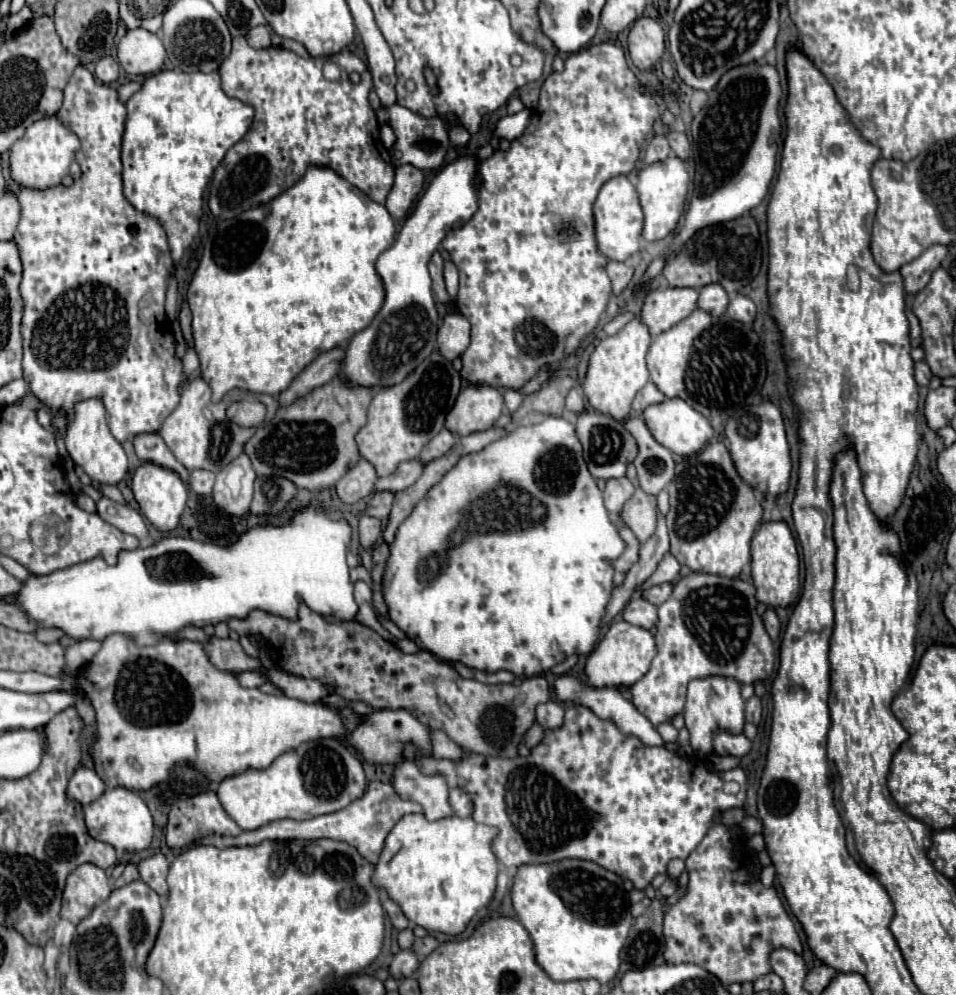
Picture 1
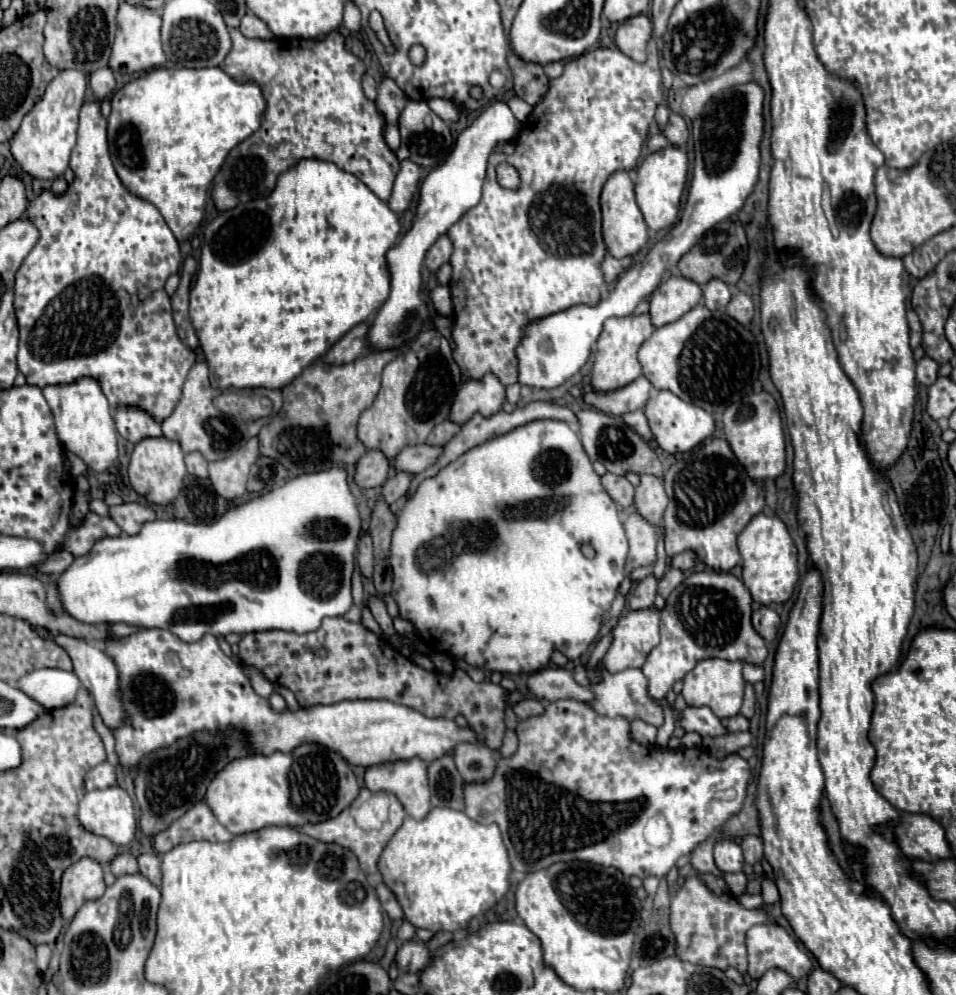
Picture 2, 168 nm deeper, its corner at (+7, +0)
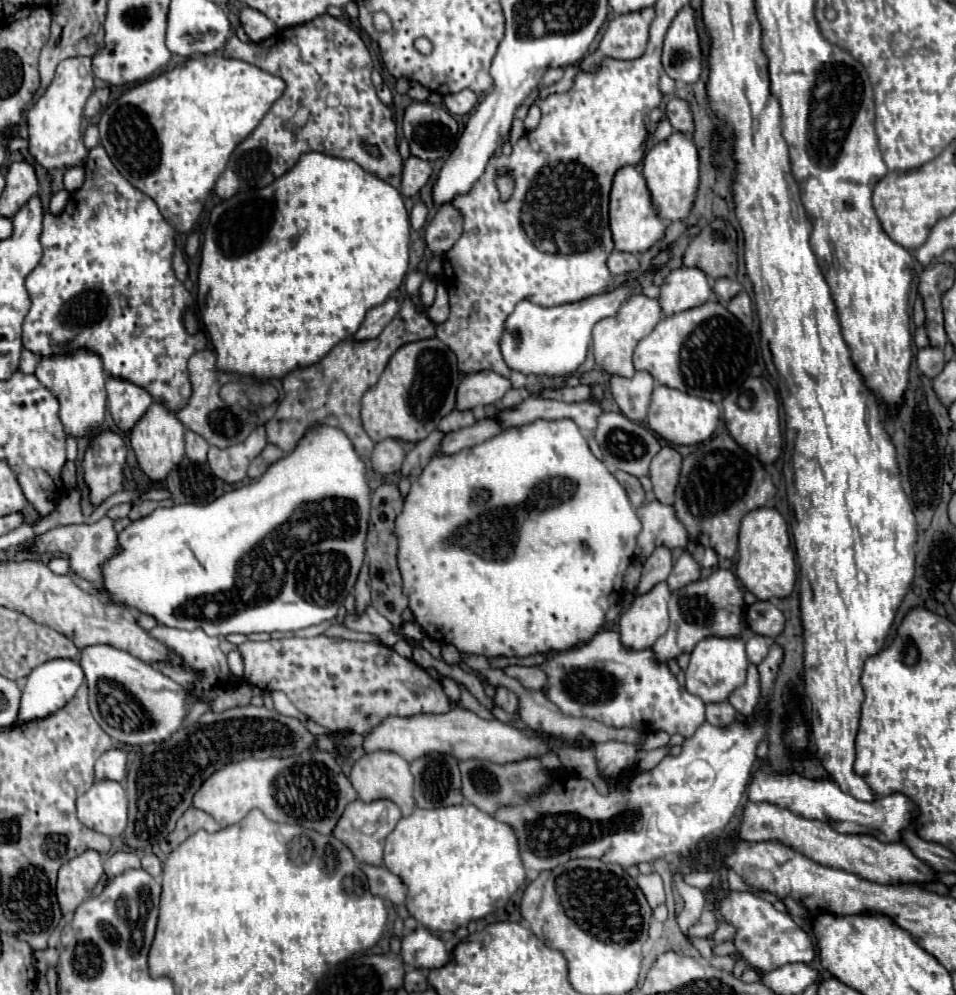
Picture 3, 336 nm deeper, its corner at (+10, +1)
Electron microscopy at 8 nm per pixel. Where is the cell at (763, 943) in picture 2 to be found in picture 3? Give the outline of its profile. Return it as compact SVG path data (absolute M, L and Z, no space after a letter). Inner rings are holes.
M729 891L719 901L717 911L725 923L735 927L735 949L747 959L747 963L761 971L773 971L787 963L811 963L815 957L811 937L787 913L777 911L769 901L751 891Z

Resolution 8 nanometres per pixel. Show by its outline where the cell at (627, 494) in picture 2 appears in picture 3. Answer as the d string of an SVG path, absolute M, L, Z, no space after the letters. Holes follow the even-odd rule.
M615 471L615 477L617 477L619 483L625 487L625 491L627 491L627 495L629 495L633 507L639 509L639 507L643 505L643 499L645 499L645 491L643 491L639 479L633 477L633 475L629 475L629 473L625 473L625 471Z

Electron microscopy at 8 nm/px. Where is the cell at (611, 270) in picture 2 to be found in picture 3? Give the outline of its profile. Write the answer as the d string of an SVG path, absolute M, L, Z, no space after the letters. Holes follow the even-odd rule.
M613 251L609 255L607 267L613 275L625 275L625 273L633 273L639 269L639 257L633 253L621 253L621 251Z

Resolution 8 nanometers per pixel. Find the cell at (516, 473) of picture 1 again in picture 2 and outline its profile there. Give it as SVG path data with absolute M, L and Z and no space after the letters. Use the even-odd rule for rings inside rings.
M534 420L508 434L502 434L500 438L492 438L468 450L458 460L442 468L434 478L426 478L418 486L414 496L406 502L398 518L396 530L392 534L388 562L392 566L392 576L394 576L392 596L398 604L400 618L410 620L422 636L428 636L430 638L428 642L436 652L448 654L452 658L462 658L470 666L476 666L480 670L490 670L490 672L496 670L496 672L508 672L508 674L532 674L536 670L548 668L554 650L560 650L566 658L576 660L596 640L600 626L602 626L602 616L610 610L610 604L614 596L618 594L618 584L624 578L626 554L628 554L628 542L624 536L622 522L618 518L618 510L612 498L602 488L600 476L594 472L592 462L588 460L580 444L578 432L570 428L570 424L560 420ZM480 530L484 538L488 540L484 550L480 550L480 546L476 548L476 544L470 542L470 536L474 534L480 538ZM584 544L590 544L596 550L594 558L586 558L582 554Z

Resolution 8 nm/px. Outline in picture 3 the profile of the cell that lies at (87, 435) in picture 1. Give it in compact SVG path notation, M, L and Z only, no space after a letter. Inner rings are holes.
M75 349L71 353L41 357L39 365L35 369L35 377L49 391L53 391L57 395L57 399L61 403L59 417L69 435L83 437L83 435L95 433L101 427L105 407L107 407L107 393L105 393L107 373L105 373L103 361L97 353L93 353L89 349Z

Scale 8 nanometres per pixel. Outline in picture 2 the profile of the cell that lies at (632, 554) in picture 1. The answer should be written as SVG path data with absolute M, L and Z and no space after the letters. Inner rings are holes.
M632 512L624 520L624 530L626 530L628 544L630 544L626 574L630 574L638 566L654 564L654 560L656 560L656 538L658 538L656 526L648 524L640 514Z

